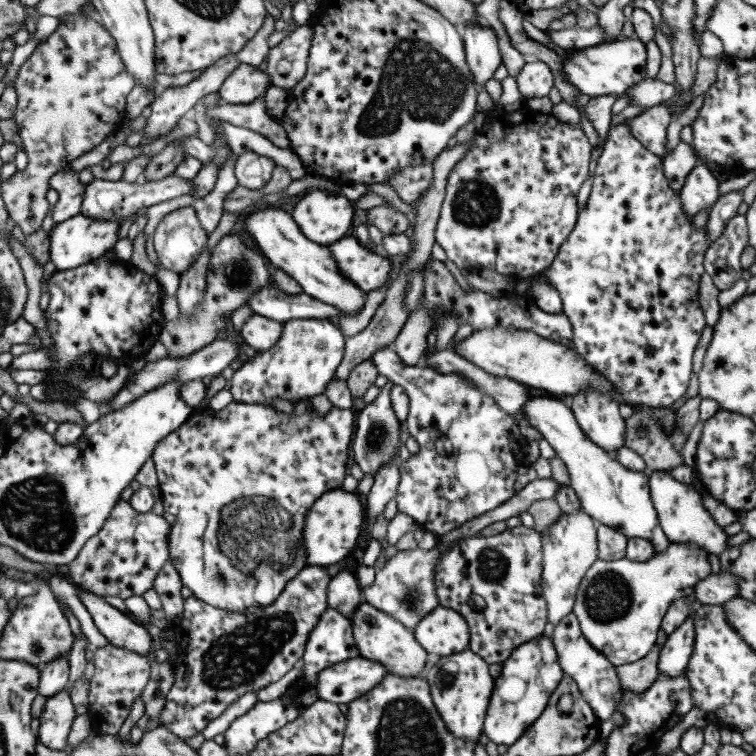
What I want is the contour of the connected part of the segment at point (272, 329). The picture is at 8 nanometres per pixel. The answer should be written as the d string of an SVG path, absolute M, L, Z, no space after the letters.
M253 314L241 328L239 337L257 352L270 350L282 337L282 323Z

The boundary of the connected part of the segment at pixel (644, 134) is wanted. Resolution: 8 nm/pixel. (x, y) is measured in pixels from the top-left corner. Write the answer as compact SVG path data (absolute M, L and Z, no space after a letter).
M654 105L640 115L626 120L631 126L631 133L656 156L662 158L666 154L666 130L672 115L662 105Z

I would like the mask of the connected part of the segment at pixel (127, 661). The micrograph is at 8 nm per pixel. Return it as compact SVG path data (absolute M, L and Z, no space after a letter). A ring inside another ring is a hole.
M108 645L94 648L94 674L89 680L88 716L91 716L93 735L113 737L120 732L129 717L134 701L141 696L151 675L151 661L147 656L140 656L131 650Z

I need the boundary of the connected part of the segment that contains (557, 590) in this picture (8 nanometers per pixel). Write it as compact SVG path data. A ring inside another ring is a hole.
M584 511L562 513L548 532L542 532L542 596L547 602L548 620L555 626L573 611L576 592L586 571L598 559L597 522Z

